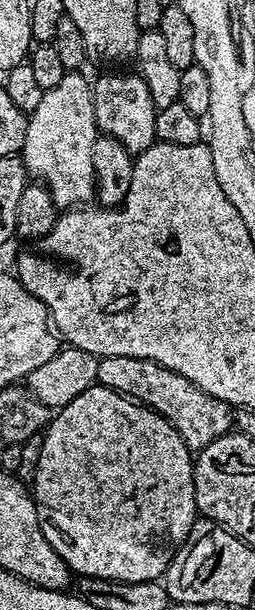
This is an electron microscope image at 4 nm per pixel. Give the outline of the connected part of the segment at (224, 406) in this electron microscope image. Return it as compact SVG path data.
M103 356L97 362L97 384L103 388L113 388L121 395L136 400L146 408L157 412L171 426L175 426L183 442L191 450L200 450L215 438L226 436L234 427L234 409L227 402L199 390L183 374L175 374L175 370L167 370L147 358L127 358L126 356Z

